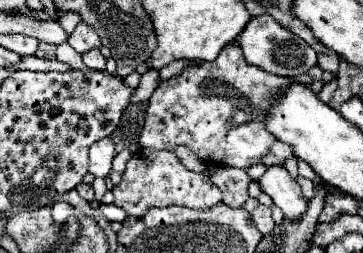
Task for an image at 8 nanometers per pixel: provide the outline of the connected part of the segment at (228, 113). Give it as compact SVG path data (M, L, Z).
M227 44L217 60L213 62L189 62L185 72L181 76L173 76L165 82L161 82L145 110L145 126L139 138L141 148L155 148L155 150L175 150L175 146L185 144L189 146L201 160L215 162L215 164L227 164L233 168L247 170L249 166L261 164L263 156L269 154L271 146L277 142L273 134L265 128L265 118L269 116L269 106L283 98L283 92L293 84L293 78L273 76L257 66L245 64L243 52L239 44Z

